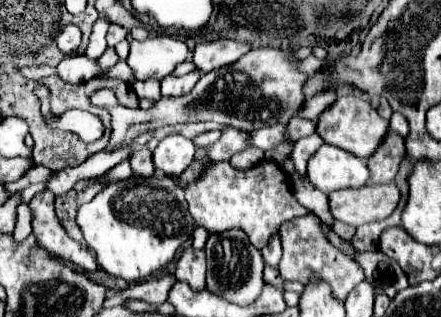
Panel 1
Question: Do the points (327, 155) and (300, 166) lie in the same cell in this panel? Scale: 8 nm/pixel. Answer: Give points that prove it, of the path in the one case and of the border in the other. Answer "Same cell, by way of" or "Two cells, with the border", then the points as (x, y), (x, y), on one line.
Two cells, with the border (307, 174), (308, 162), (312, 159), (312, 156), (314, 156), (314, 154), (316, 154), (316, 152), (325, 143)

